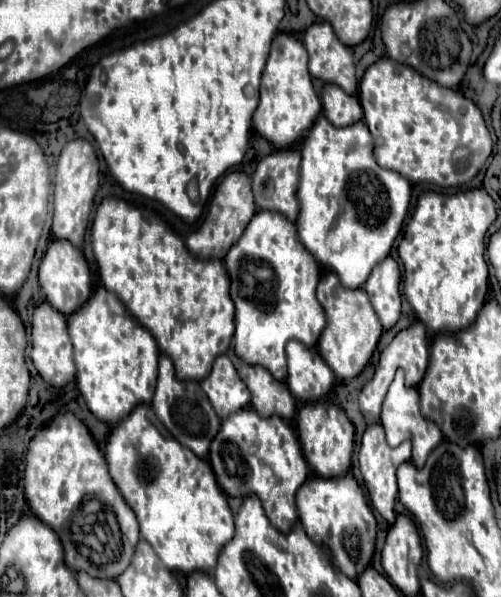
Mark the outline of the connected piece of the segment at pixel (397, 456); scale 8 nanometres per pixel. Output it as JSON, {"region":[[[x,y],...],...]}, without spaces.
{"region":[[[379,423],[367,425],[367,429],[363,433],[361,449],[359,449],[359,465],[361,465],[365,487],[369,491],[369,499],[387,523],[395,521],[395,509],[393,507],[395,507],[395,499],[397,499],[397,491],[399,491],[397,489],[397,467],[409,459],[411,459],[411,441],[403,441],[399,447],[389,447],[389,443],[385,441],[385,431],[381,425]]]}

